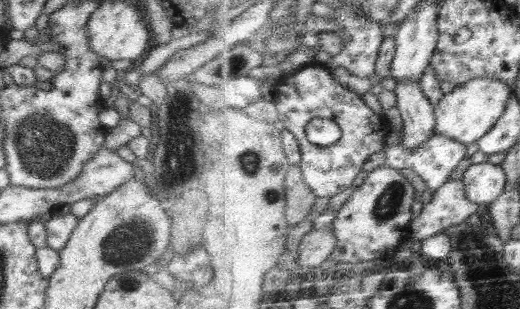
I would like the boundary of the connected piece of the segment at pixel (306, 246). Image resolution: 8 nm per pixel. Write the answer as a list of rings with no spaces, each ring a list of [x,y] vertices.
[[[332,226],[312,230],[301,245],[300,267],[311,270],[321,267],[324,261],[330,260],[336,246],[338,246],[338,236],[334,235]]]

